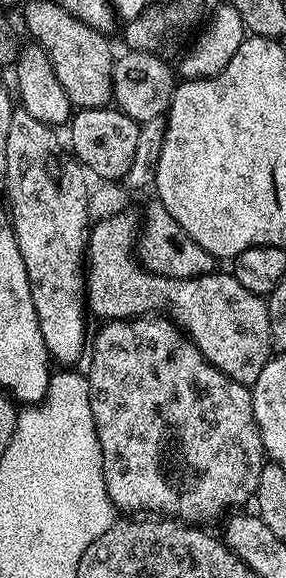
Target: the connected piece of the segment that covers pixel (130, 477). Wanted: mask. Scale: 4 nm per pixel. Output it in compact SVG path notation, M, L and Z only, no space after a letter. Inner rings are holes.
M142 316L140 318L130 318L128 320L109 320L104 323L105 326L97 334L97 339L92 339L91 354L93 350L93 363L90 364L89 370L87 369L87 377L89 379L89 389L93 391L93 418L97 424L97 435L101 444L101 455L103 456L103 474L105 476L105 483L107 484L107 492L109 499L112 500L114 507L118 511L126 510L124 513L129 516L137 516L142 512L148 512L153 516L168 516L176 518L179 522L186 524L209 524L205 522L213 522L217 517L220 519L226 512L232 511L234 508L241 508L245 501L252 499L257 492L257 485L259 484L259 472L262 466L267 461L267 455L263 444L261 443L261 433L257 427L255 420L255 412L253 411L253 391L248 386L239 384L235 380L231 380L219 368L215 368L209 361L201 355L201 350L183 333L180 326L176 322L170 320L165 316Z

